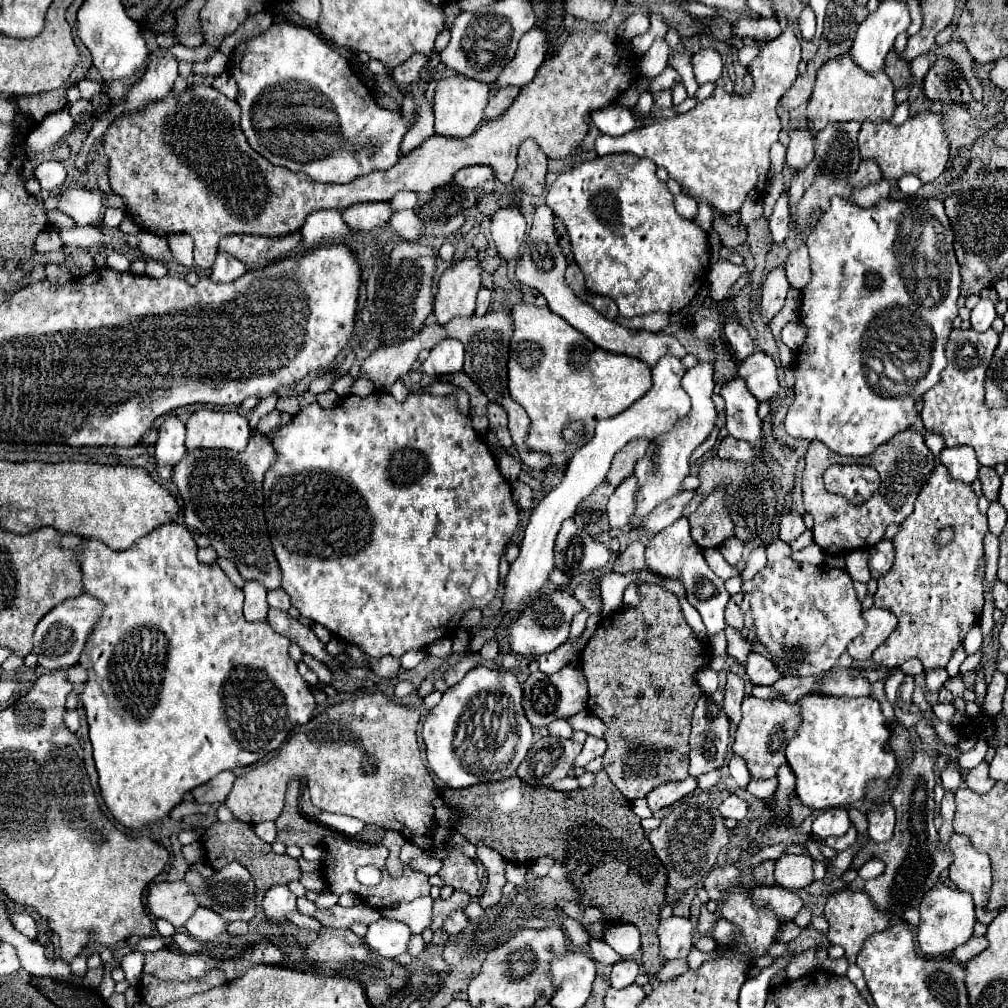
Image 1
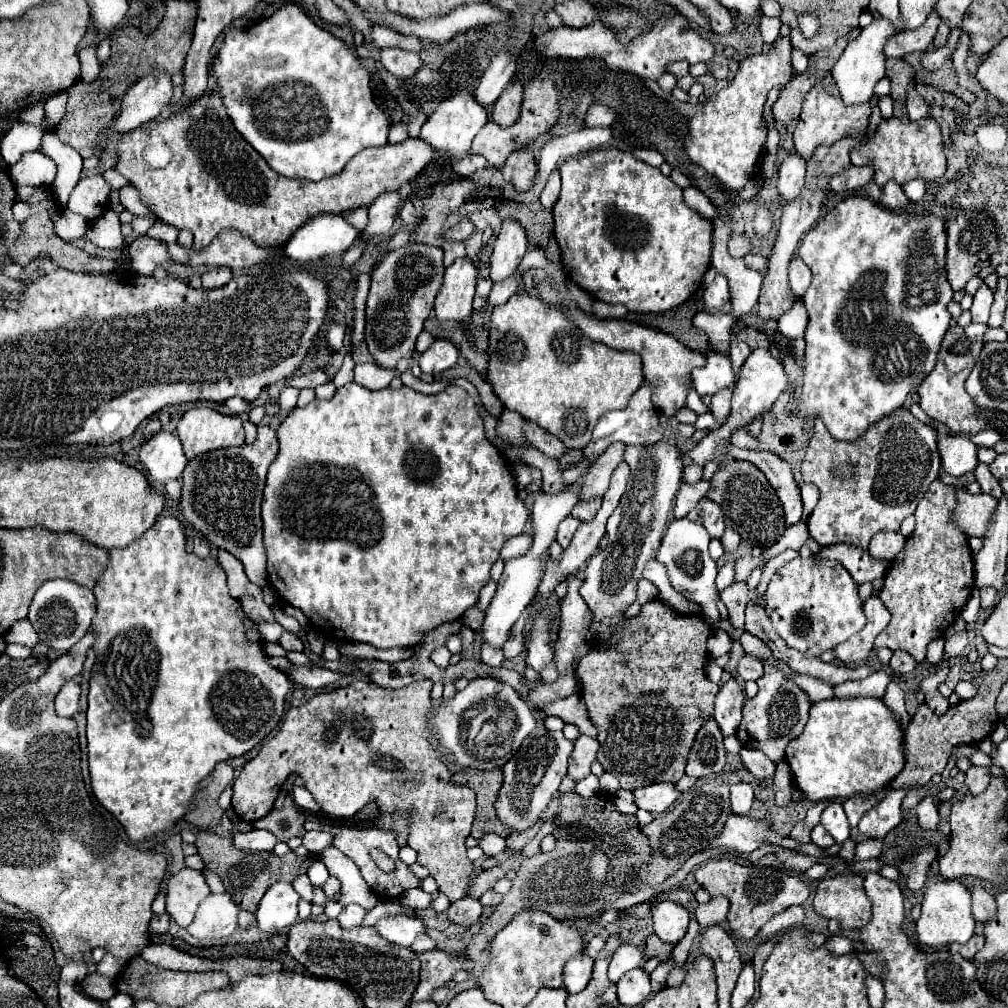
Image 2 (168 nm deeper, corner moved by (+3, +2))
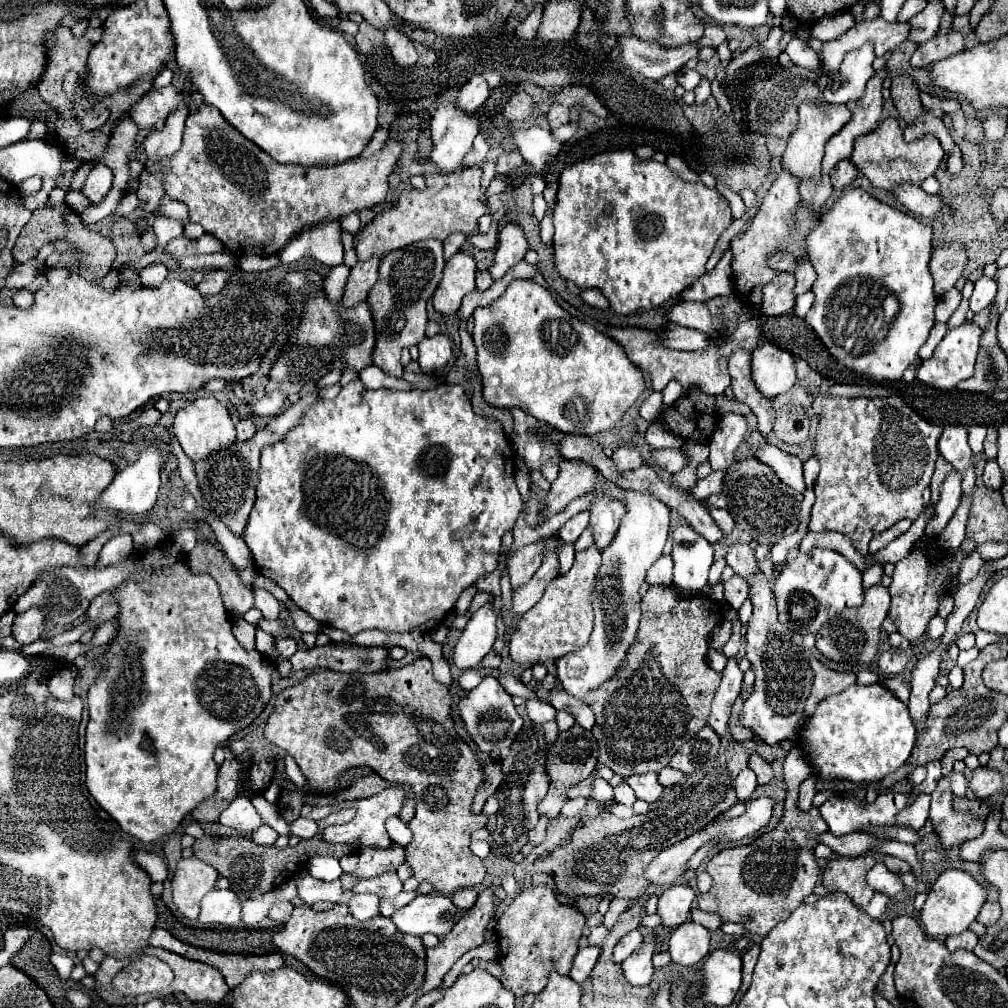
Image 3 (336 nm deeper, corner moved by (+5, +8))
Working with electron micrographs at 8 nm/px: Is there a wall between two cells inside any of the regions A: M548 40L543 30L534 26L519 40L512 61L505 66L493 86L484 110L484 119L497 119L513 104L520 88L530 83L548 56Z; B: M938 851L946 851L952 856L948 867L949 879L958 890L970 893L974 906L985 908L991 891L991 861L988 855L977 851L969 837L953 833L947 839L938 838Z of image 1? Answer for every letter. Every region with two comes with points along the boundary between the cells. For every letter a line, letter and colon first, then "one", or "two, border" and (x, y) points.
A: two, border (519, 88), (510, 85), (491, 91)
B: one

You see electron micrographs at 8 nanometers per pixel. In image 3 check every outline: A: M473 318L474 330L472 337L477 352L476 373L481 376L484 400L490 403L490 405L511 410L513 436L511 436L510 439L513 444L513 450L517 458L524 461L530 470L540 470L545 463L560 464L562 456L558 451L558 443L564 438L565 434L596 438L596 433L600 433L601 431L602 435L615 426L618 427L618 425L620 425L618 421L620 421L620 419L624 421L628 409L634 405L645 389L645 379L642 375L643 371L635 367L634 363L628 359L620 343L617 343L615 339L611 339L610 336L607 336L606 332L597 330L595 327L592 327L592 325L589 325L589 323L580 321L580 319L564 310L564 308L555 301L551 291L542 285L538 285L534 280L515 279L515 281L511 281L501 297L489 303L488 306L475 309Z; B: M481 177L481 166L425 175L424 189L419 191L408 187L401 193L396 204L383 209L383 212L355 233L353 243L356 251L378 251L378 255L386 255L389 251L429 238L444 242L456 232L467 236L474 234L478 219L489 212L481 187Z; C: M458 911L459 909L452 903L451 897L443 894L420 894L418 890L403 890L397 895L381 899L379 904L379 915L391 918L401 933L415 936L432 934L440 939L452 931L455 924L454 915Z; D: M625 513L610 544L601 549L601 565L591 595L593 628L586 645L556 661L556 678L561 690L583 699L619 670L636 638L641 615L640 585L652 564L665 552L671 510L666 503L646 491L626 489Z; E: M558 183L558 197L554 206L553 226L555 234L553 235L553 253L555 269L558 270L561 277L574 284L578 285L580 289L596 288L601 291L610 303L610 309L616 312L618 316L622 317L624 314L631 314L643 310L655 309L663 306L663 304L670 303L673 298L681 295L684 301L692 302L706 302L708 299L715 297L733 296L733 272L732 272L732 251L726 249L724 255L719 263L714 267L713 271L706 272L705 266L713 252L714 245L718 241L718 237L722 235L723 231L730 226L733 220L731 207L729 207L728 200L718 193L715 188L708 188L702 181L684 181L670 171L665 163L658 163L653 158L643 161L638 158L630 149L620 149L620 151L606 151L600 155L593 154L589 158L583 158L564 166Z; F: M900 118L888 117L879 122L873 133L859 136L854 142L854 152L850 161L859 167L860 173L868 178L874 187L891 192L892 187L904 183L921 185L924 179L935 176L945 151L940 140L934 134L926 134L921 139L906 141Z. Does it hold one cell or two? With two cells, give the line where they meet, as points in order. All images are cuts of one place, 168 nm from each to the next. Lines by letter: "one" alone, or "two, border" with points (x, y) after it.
A: two, border (511, 410), (517, 406), (565, 433)
B: one
C: two, border (420, 895), (398, 908), (391, 917)
D: one
E: two, border (706, 273), (702, 274), (681, 294)
F: one

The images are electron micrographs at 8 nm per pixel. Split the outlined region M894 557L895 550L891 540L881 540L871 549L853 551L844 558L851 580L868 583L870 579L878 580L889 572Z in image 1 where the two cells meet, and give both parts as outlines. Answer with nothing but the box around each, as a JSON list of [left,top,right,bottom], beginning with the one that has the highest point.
[[868,540,895,580],[845,550,870,583]]

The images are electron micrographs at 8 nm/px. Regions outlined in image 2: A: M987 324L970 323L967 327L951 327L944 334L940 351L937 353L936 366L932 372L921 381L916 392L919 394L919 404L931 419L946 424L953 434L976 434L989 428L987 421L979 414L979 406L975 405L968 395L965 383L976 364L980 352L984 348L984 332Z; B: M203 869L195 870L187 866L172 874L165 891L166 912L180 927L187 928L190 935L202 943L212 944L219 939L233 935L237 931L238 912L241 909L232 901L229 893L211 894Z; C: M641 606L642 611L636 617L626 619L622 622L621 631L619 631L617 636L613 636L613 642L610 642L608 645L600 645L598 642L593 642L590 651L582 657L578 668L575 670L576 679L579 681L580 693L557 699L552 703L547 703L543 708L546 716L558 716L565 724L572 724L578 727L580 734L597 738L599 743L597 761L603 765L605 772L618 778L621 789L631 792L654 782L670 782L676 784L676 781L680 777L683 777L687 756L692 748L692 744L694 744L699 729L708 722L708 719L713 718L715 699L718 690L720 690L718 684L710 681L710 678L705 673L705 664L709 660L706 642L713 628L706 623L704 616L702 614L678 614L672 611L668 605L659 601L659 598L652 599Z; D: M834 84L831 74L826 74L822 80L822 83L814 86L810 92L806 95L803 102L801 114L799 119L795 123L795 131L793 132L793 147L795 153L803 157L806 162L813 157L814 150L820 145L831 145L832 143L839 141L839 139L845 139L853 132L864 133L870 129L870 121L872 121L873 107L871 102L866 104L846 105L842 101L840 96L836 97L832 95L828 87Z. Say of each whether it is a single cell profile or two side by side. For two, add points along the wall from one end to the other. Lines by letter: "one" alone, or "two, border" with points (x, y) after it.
A: one
B: two, border (210, 895), (206, 896), (199, 903), (188, 927)
C: two, border (580, 693), (589, 720), (597, 731), (597, 737)
D: one

